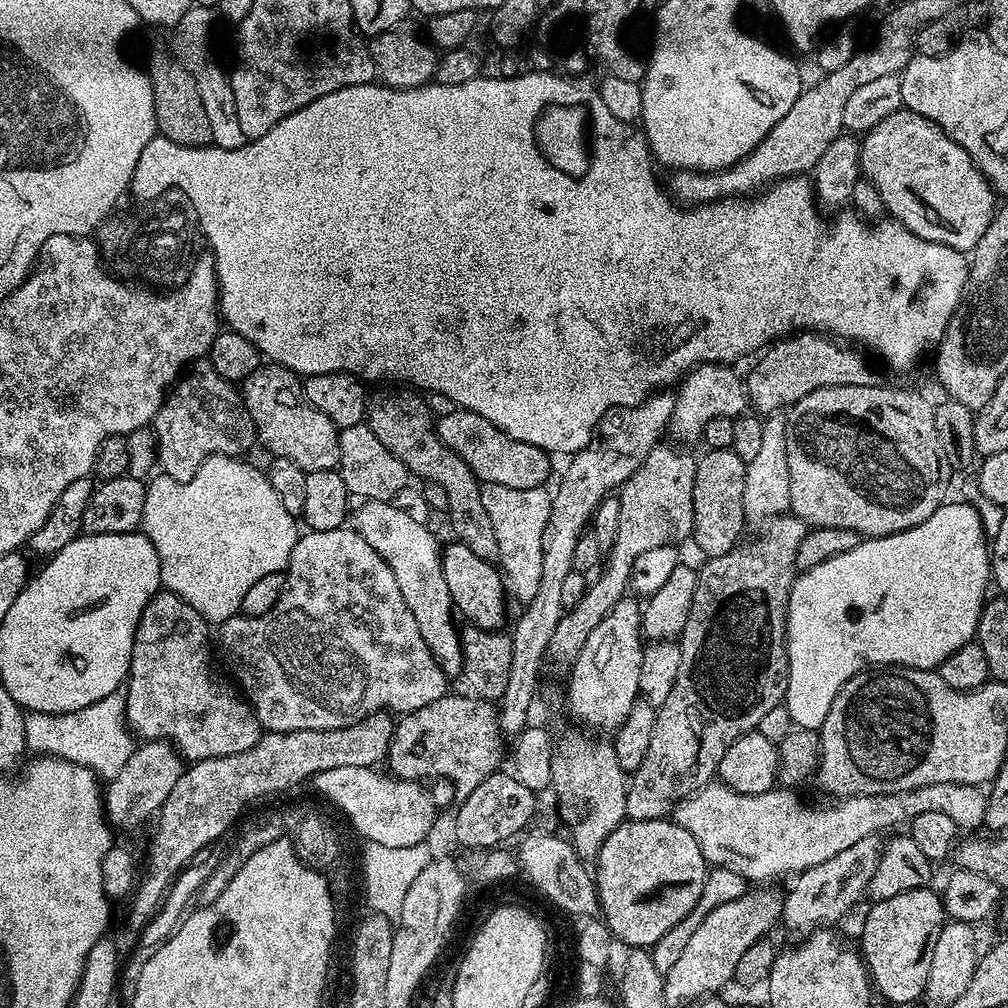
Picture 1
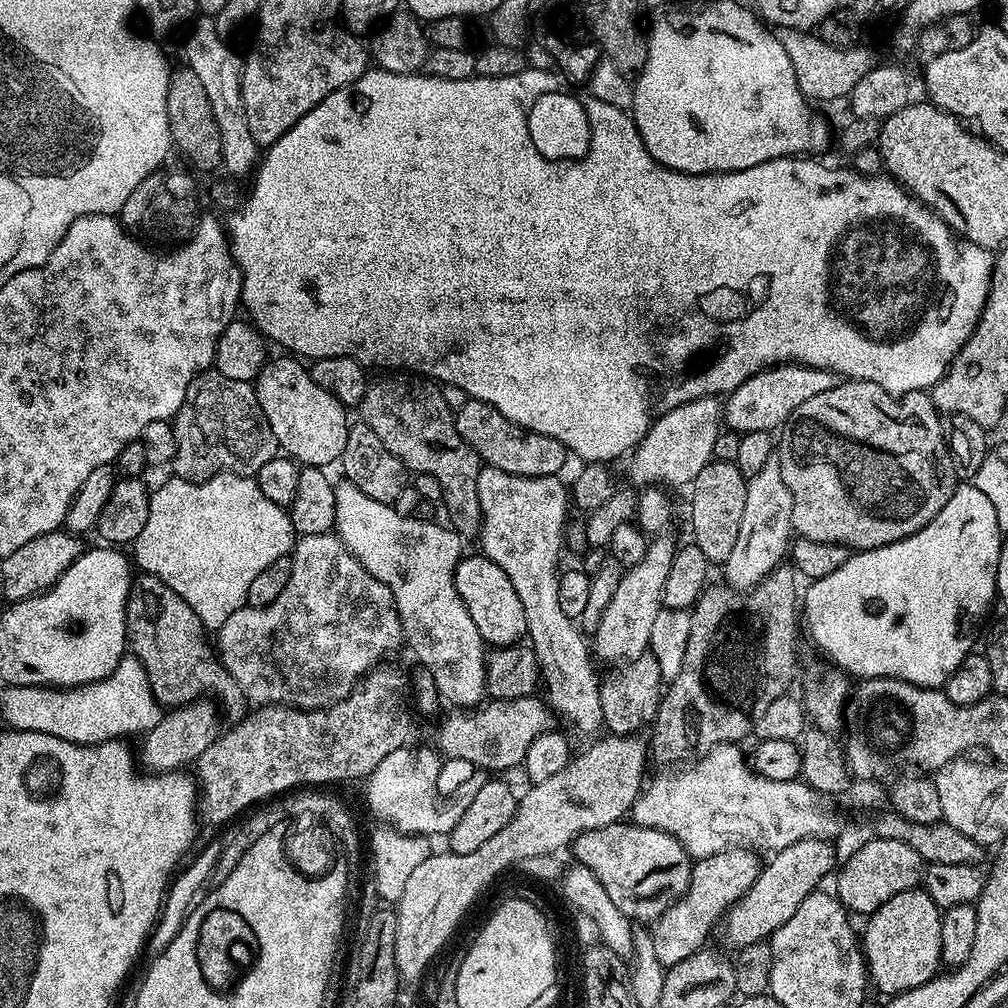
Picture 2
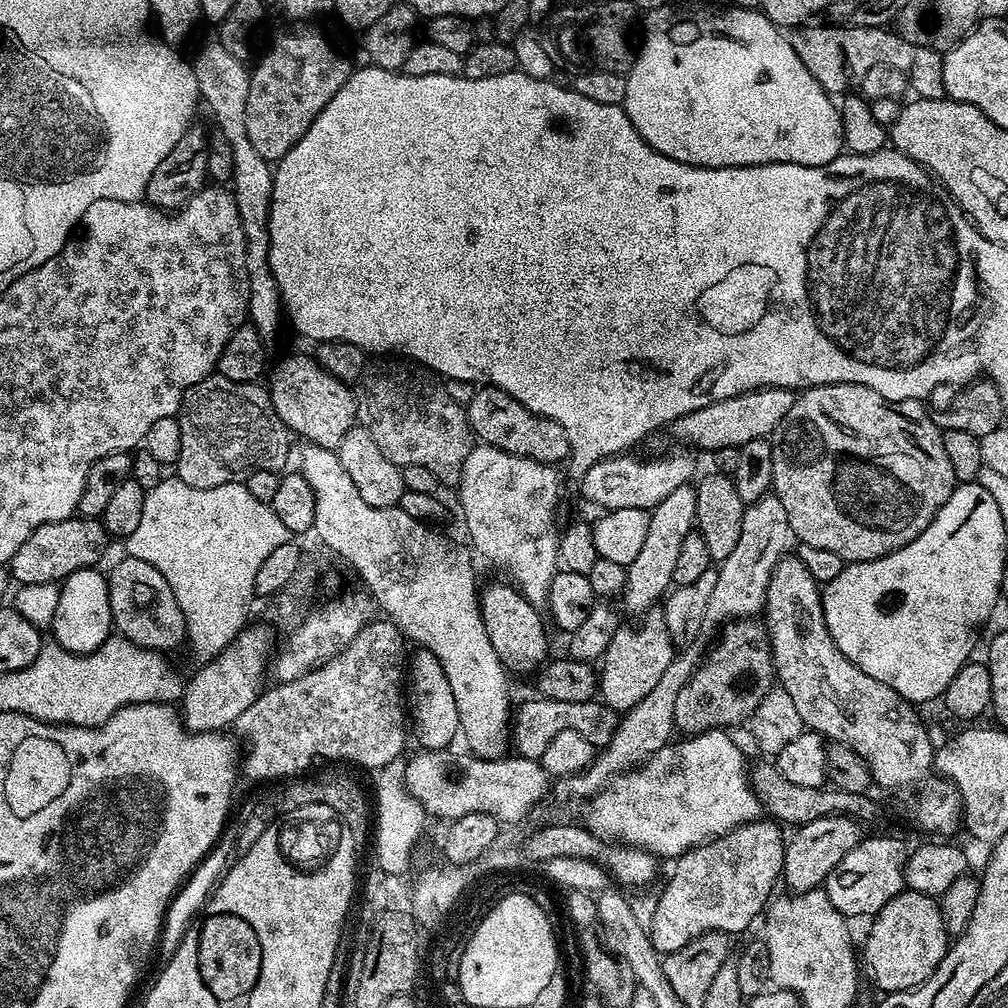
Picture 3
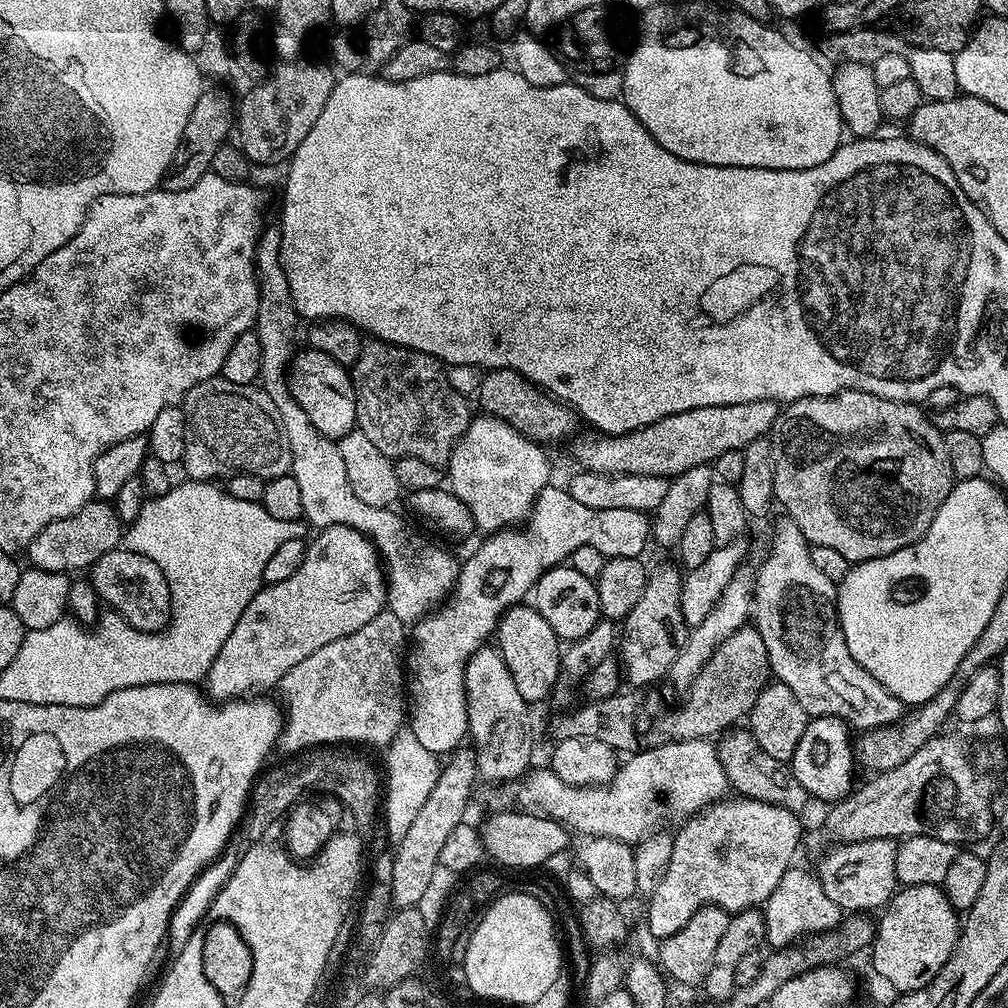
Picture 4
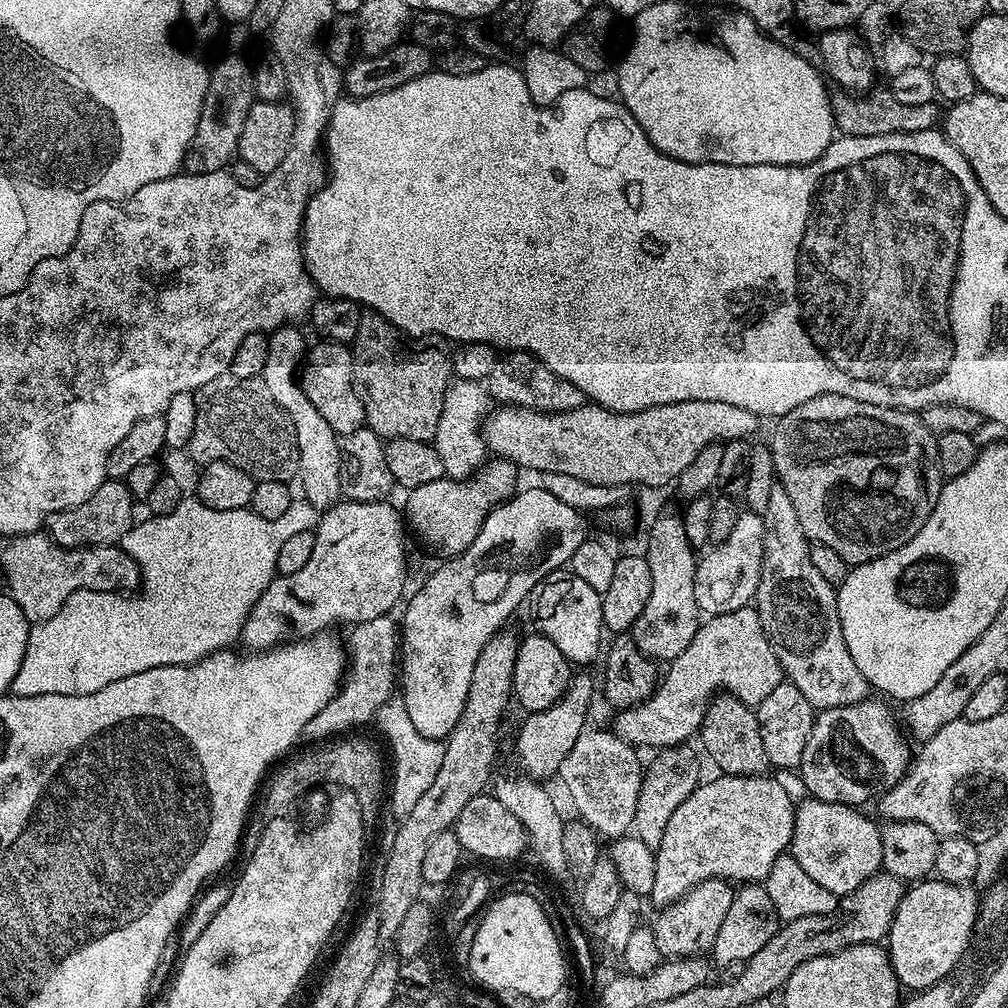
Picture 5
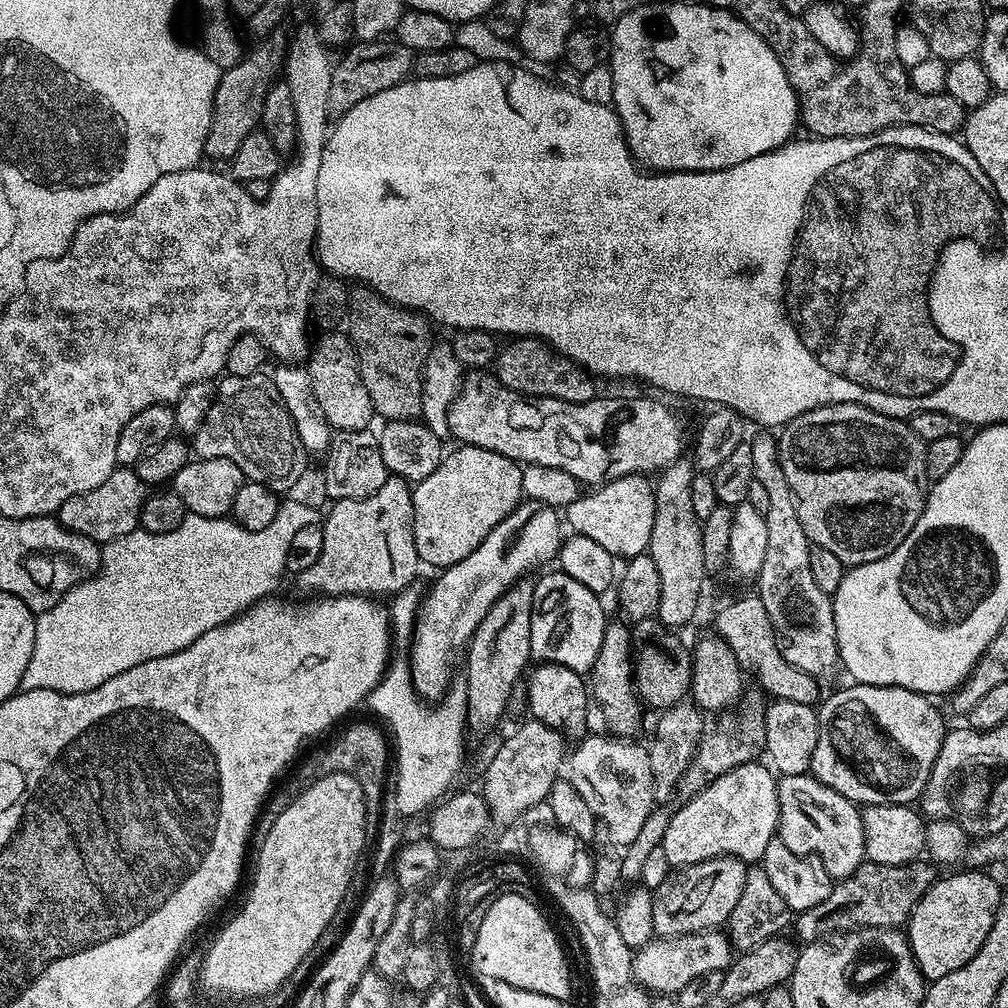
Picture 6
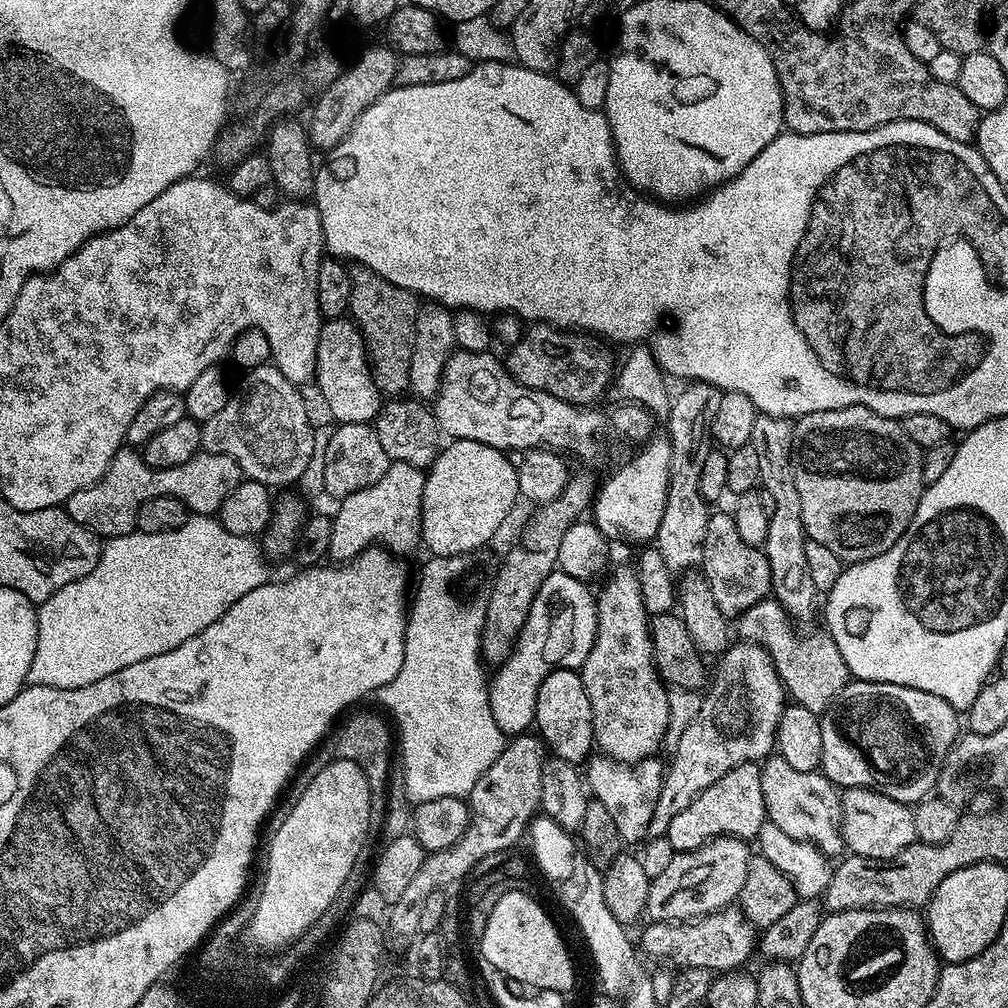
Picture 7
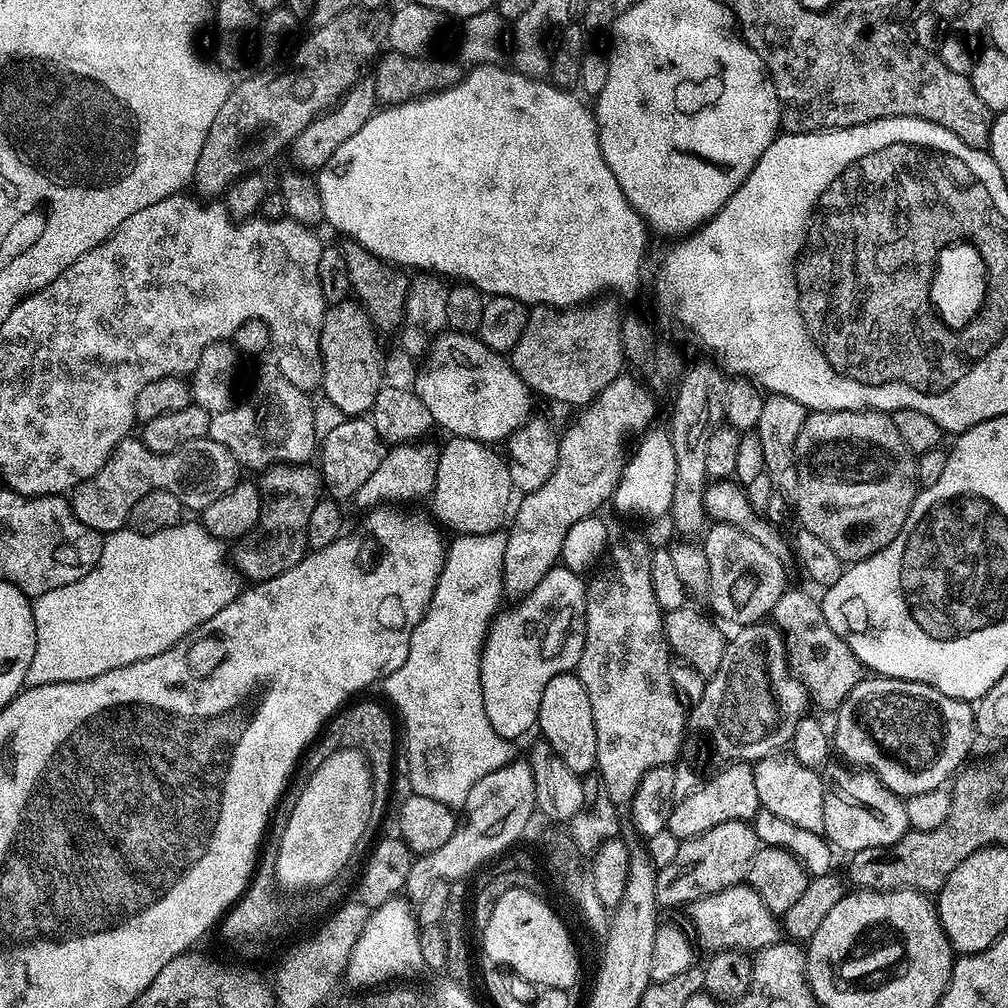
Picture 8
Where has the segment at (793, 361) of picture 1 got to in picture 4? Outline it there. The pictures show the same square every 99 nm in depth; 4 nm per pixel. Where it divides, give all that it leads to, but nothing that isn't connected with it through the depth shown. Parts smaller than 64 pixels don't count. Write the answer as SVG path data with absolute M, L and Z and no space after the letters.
M774 400L691 408L621 436L588 434L592 436L582 437L573 446L572 456L581 469L590 472L671 478L699 464L711 465L722 454L741 451L755 439L767 437L781 411Z

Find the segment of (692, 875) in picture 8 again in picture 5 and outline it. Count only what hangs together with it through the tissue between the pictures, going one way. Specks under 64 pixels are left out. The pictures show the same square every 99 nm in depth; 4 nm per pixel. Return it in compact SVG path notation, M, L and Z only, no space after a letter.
M703 880L672 904L663 905L656 924L651 925L661 957L687 958L703 953L703 948L704 951L711 949L714 938L718 938L718 929L730 910L733 891L733 885L727 880Z

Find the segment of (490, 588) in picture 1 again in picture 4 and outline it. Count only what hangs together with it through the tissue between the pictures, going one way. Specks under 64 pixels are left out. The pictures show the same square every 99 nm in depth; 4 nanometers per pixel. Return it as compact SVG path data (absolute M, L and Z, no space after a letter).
M524 602L513 604L496 625L494 644L510 670L510 678L514 678L514 686L518 686L518 694L522 694L524 700L535 702L553 695L560 676L562 640L536 607Z

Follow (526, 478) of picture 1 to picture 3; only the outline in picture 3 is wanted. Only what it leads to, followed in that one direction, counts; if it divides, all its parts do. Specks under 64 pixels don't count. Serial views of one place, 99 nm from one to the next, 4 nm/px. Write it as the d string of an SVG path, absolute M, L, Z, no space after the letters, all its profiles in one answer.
M477 387L473 400L466 405L466 411L468 425L477 441L553 466L559 465L559 460L569 459L566 430L558 426L558 422L526 410L526 406L522 406L522 402L515 400L506 390Z

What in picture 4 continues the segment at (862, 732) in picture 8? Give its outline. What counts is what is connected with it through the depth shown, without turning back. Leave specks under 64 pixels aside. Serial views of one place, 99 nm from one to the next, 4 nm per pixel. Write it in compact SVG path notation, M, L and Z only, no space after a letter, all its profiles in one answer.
M833 716L809 719L802 734L802 742L798 742L798 750L794 750L790 761L791 774L794 778L798 778L802 790L806 790L813 801L845 800L854 791L852 771L857 771L857 768L854 736L848 725Z

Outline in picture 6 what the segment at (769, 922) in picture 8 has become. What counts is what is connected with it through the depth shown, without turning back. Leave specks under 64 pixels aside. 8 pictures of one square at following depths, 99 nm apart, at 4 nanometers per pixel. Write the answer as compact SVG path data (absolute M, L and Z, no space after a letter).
M723 931L695 932L685 936L653 938L649 944L635 949L632 978L652 994L675 994L695 980L703 980L711 972L724 972L734 959L734 945Z

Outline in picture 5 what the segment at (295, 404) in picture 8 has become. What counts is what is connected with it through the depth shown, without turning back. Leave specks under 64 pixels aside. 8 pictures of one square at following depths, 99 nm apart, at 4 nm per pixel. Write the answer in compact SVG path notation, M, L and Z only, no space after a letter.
M225 374L198 389L194 434L186 449L196 466L210 462L230 462L246 470L253 480L292 482L300 463L296 460L296 435L286 413L274 402L263 379L243 380Z

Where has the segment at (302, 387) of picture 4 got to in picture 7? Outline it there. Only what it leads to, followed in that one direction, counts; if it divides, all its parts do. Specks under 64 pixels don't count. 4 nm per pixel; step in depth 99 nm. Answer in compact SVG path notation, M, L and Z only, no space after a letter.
M351 319L324 320L321 323L314 384L320 387L320 396L324 399L329 414L336 419L335 423L337 425L366 424L375 421L376 415L382 407L382 393L372 380L372 365L368 362L368 351L364 345L362 334Z

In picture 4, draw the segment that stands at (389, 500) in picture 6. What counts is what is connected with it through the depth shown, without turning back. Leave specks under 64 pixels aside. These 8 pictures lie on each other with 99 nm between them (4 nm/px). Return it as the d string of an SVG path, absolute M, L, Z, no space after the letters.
M341 524L319 529L315 535L308 544L302 566L298 566L298 574L286 578L286 582L261 587L250 606L242 610L242 618L238 618L234 630L230 630L230 638L226 638L222 650L218 650L218 658L214 658L206 677L206 692L213 701L238 700L259 693L256 692L259 688L275 689L283 676L310 658L314 650L322 650L322 646L330 642L346 638L346 634L354 634L354 630L362 630L370 618L385 611L388 582L380 553L371 536Z

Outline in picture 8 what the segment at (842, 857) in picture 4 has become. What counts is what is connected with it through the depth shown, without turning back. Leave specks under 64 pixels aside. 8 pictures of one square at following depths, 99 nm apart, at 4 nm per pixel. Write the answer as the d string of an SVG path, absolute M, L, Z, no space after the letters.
M784 750L755 761L752 769L761 808L770 810L770 814L778 814L778 818L794 822L794 826L802 826L802 830L823 833L824 781L817 769L802 766L798 758Z

